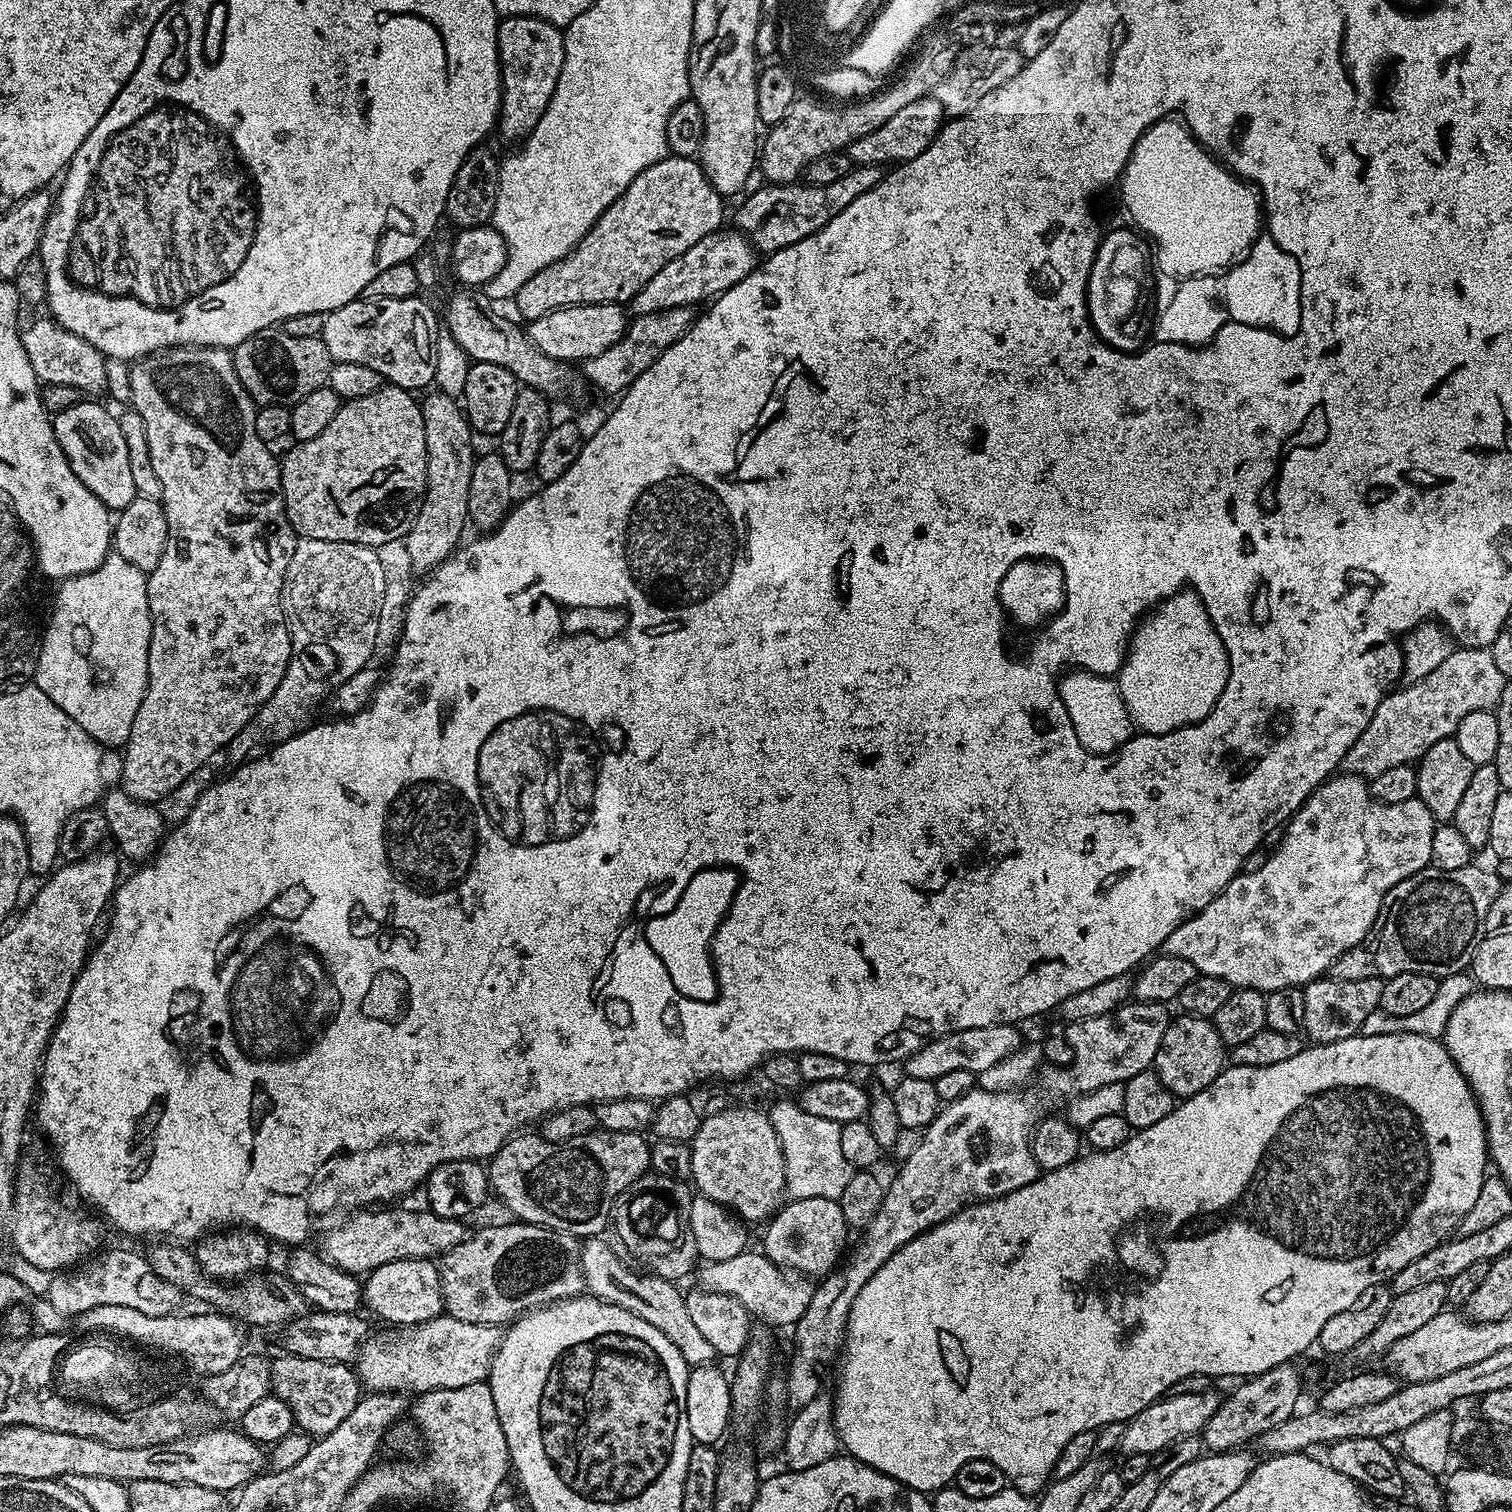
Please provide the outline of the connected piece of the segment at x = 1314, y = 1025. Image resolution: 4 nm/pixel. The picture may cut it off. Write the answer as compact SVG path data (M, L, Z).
M1321 978L1303 985L1306 998L1306 1022L1303 1035L1312 1044L1329 1044L1357 1035L1362 1022L1366 1022L1366 1018L1370 1018L1370 1014L1379 1009L1383 985L1384 980L1381 978L1357 980Z

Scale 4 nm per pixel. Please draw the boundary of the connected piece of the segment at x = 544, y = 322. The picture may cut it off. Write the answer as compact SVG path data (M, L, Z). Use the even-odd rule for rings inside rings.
M571 304L569 308L555 308L550 314L542 314L542 318L527 325L528 341L538 350L542 350L542 354L555 360L565 362L593 360L598 354L602 354L602 350L610 350L610 346L614 346L614 342L621 340L628 331L630 320L629 317L624 317L624 311L619 304Z

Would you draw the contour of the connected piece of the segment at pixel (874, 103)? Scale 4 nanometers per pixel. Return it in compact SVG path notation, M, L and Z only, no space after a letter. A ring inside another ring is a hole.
M932 40L921 50L916 65L901 80L896 80L892 85L888 84L880 88L870 96L853 99L851 102L828 102L832 104L823 104L820 100L797 98L794 106L786 114L786 118L782 118L782 122L771 125L767 129L768 137L765 140L763 137L762 147L758 152L758 169L764 175L765 181L768 184L793 183L797 178L805 175L805 168L815 159L822 158L823 155L831 152L844 152L849 144L858 142L858 138L866 138L866 134L878 130L878 126L882 126L882 122L887 122L892 115L898 114L898 110L910 106L910 102L918 102L918 98L935 93L938 82L945 74L945 69L956 61L957 55L957 49L955 47L952 49L946 41Z

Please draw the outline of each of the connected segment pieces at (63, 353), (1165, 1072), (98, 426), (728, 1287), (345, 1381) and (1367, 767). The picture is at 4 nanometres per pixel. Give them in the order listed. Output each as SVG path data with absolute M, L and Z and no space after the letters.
M36 320L28 329L23 329L22 335L30 366L34 366L34 374L45 385L70 386L92 398L99 397L96 395L107 386L108 368L104 365L107 364L106 357L94 346L90 346L90 342L78 338L78 334L70 334L70 330L55 320Z
M1180 1014L1168 1025L1166 1034L1162 1034L1162 1042L1158 1046L1158 1054L1154 1061L1156 1077L1177 1098L1187 1098L1206 1090L1214 1078L1226 1067L1226 1045L1218 1034L1215 1023L1192 1015Z
M83 402L55 413L52 429L58 438L58 446L62 446L70 462L70 470L78 474L82 486L86 486L86 490L90 490L90 494L94 494L94 498L101 500L109 510L119 510L130 506L137 496L130 471L130 454L126 454L126 438L122 438L119 419L96 403L100 402Z
M745 1250L734 1258L708 1262L703 1267L699 1269L701 1289L738 1298L738 1302L746 1306L748 1313L753 1317L761 1316L765 1325L777 1324L780 1328L791 1329L798 1322L798 1318L806 1314L806 1306L810 1306L813 1281L778 1267L763 1251Z
M291 1354L281 1355L281 1360L272 1360L271 1395L282 1398L296 1419L296 1428L313 1438L324 1437L339 1425L354 1410L362 1397L362 1385L355 1371L347 1363L334 1360L315 1360Z
M1457 647L1436 670L1420 681L1405 683L1389 691L1374 710L1370 726L1350 746L1342 765L1345 773L1371 778L1393 766L1412 764L1434 746L1434 742L1455 737L1458 722L1474 710L1492 710L1500 700L1506 677L1486 648Z

